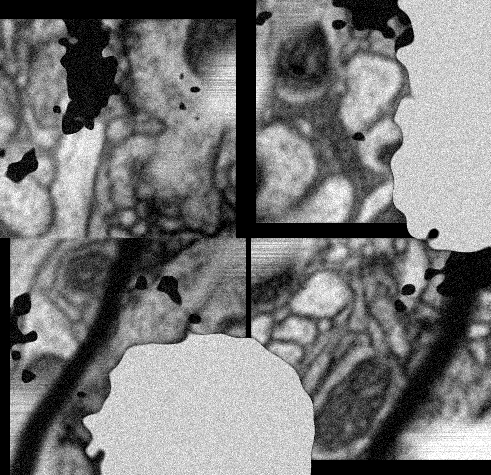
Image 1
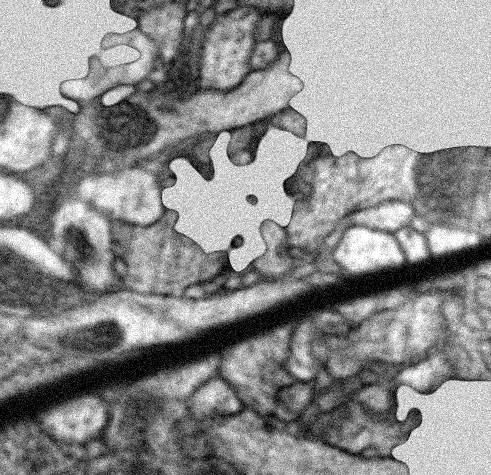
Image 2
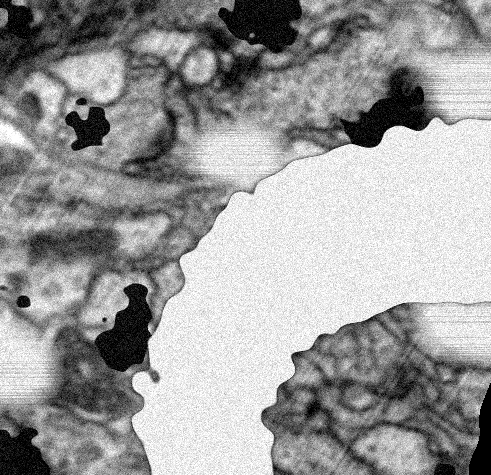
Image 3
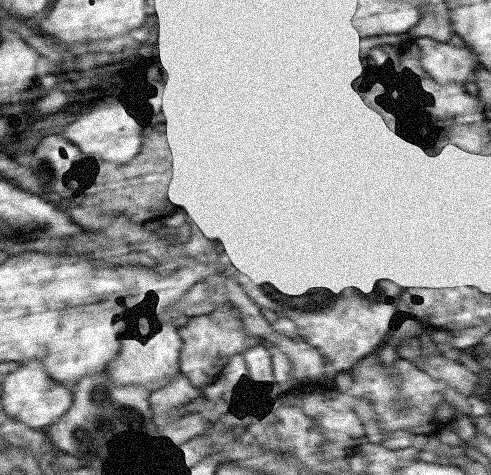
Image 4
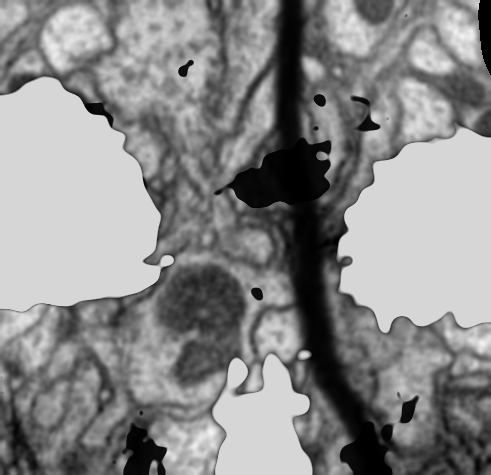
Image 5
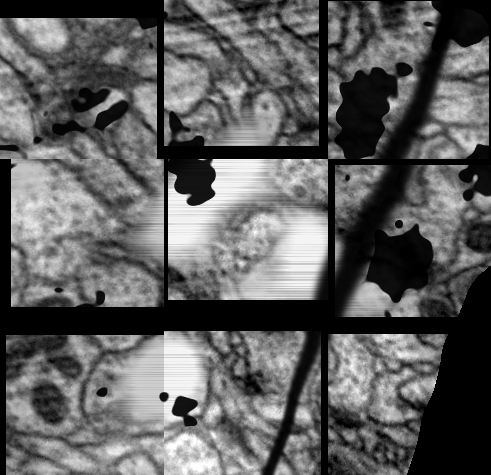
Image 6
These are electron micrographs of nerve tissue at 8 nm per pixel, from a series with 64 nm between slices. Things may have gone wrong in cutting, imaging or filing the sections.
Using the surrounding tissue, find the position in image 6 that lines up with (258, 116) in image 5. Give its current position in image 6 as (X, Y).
(149, 169)

